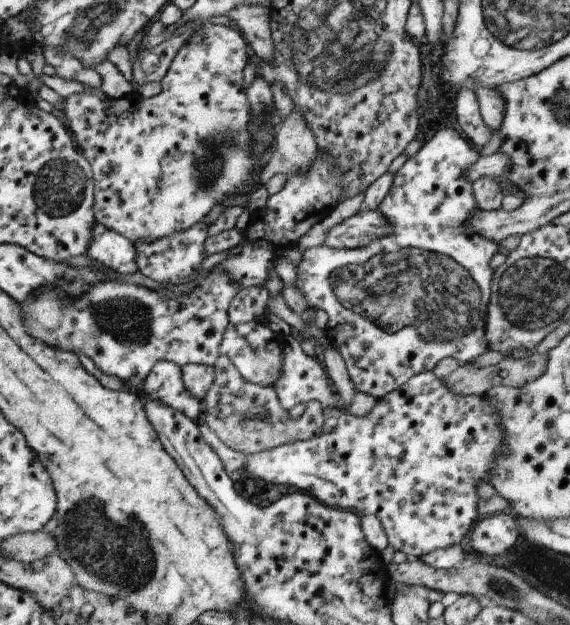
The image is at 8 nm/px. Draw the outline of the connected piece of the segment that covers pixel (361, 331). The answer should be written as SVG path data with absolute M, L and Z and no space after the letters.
M440 127L428 141L421 145L415 155L401 159L402 164L399 165L398 171L393 174L393 181L388 193L378 203L376 211L381 213L382 217L386 219L386 223L390 223L390 235L384 235L384 237L374 239L374 241L368 241L368 245L362 245L362 247L332 248L320 246L305 249L302 253L302 259L300 259L298 267L296 267L296 288L304 296L308 307L313 307L326 313L327 323L324 331L329 345L337 350L342 360L344 360L348 377L352 381L355 391L366 393L375 399L381 399L390 391L397 389L406 379L410 379L412 375L431 371L438 361L445 357L451 357L459 365L463 365L488 351L488 343L484 339L484 327L486 325L487 303L489 302L490 294L490 273L493 273L493 270L489 267L489 261L493 255L501 250L498 244L484 239L478 233L474 233L470 229L470 225L468 225L470 215L474 215L474 211L478 211L478 207L474 202L470 181L466 181L464 171L470 165L476 163L478 157L478 149L474 149L454 127Z

